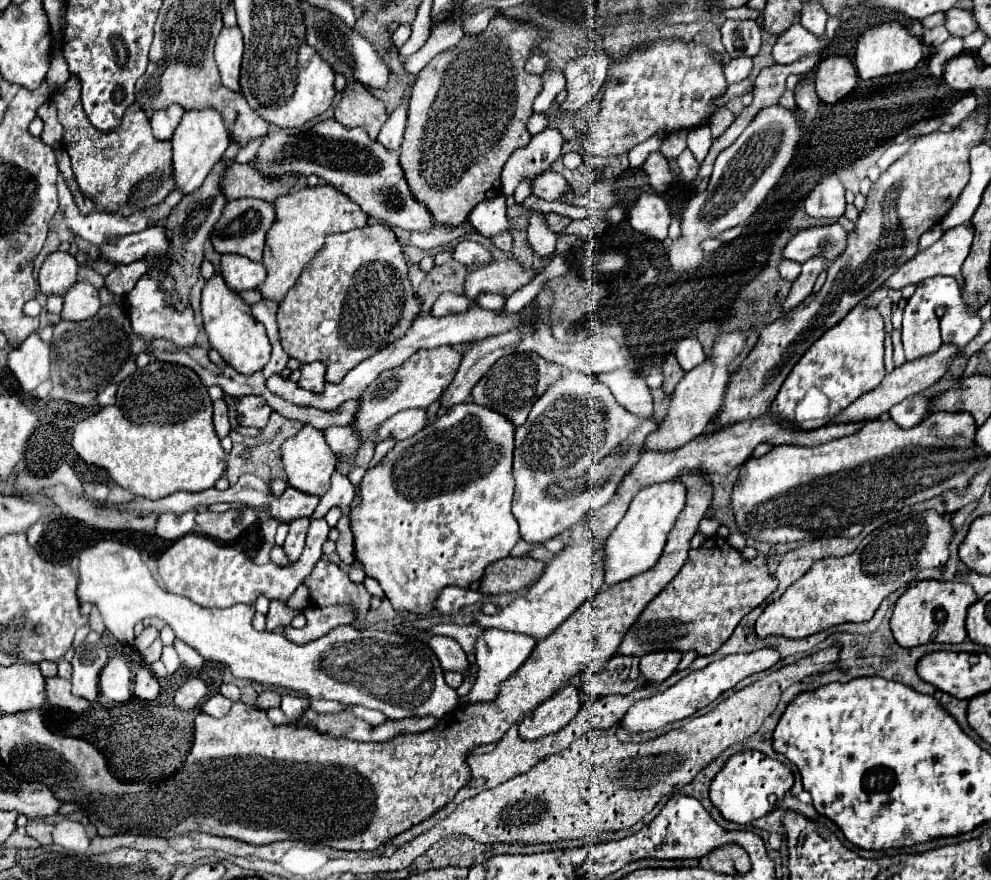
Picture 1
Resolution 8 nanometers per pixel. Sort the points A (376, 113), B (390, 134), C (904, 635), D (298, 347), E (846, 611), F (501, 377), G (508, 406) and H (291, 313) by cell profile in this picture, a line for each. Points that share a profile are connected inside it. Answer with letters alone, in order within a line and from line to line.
A
B
C
D H
E
F G

